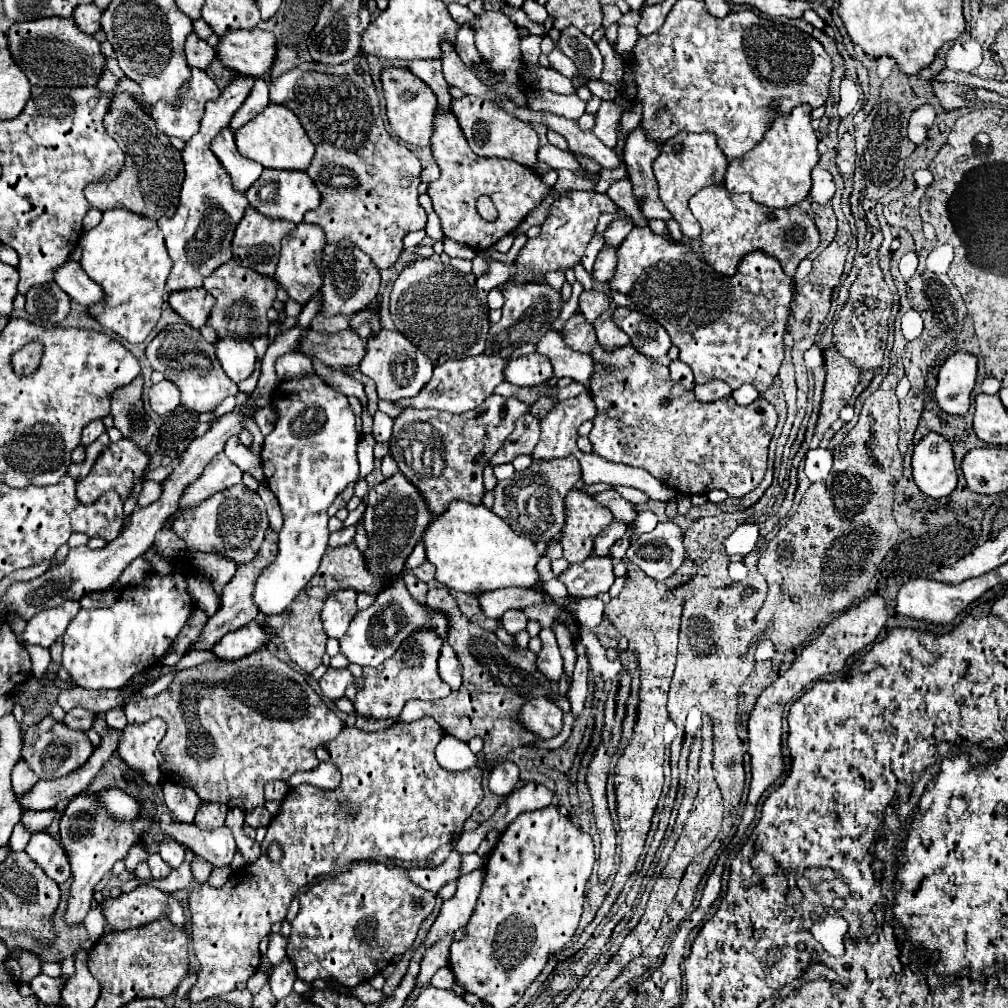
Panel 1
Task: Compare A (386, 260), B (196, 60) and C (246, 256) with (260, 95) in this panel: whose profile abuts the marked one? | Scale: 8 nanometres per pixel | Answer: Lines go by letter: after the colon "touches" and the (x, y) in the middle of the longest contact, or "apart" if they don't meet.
A: touches (268, 94)
B: apart
C: apart

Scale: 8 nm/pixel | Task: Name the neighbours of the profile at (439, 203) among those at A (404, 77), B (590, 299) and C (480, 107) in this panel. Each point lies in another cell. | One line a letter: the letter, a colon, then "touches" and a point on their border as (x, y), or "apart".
A: touches (433, 127)
B: apart
C: touches (482, 155)

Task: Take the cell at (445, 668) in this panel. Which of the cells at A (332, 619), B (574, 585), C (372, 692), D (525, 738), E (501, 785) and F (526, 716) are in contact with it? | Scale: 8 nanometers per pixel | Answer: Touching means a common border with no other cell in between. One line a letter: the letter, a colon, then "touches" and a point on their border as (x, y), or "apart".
A: apart
B: apart
C: touches (438, 671)
D: touches (459, 661)
E: apart
F: apart

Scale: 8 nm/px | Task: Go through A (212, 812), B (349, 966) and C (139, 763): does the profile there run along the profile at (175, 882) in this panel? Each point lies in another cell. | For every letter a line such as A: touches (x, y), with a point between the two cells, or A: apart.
A: apart
B: apart
C: apart

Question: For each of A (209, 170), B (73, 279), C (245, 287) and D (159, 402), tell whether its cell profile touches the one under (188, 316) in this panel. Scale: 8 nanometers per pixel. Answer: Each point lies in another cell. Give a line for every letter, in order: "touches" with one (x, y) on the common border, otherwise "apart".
A: touches (182, 290)
B: apart
C: touches (212, 305)
D: apart

